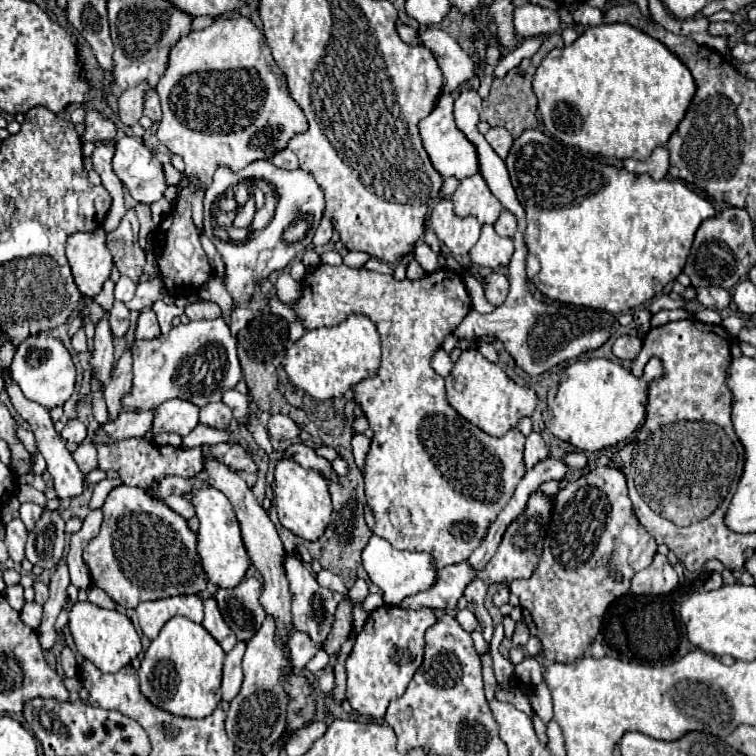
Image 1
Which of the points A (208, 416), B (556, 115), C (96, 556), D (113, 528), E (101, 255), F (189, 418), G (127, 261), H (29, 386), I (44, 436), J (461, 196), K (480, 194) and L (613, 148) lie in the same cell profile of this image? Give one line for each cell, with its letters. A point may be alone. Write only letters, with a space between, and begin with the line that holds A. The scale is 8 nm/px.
A
B L
C D
E
F
G
H
I
J K

